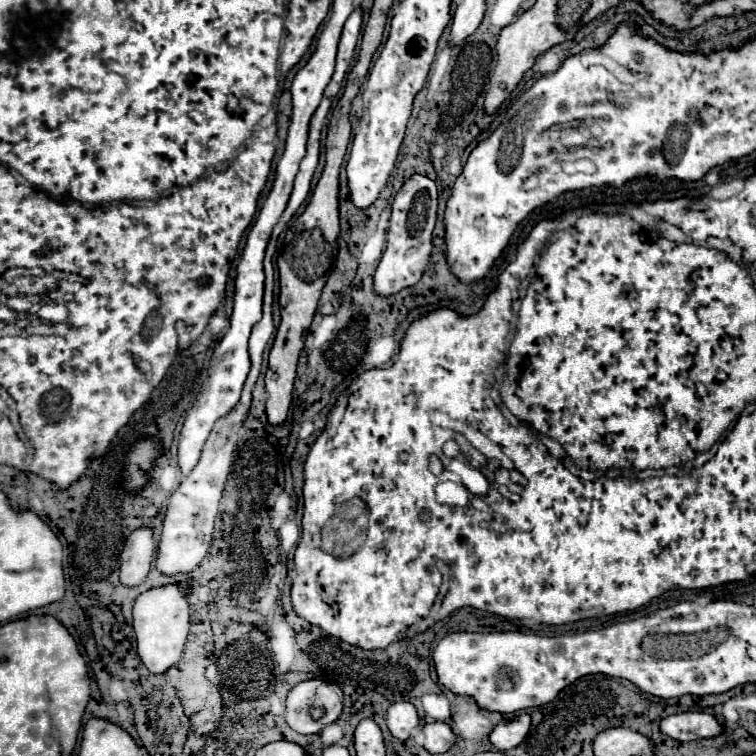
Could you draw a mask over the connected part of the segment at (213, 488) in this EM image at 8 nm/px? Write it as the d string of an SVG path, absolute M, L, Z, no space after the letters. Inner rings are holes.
M265 265L265 297L263 297L263 319L253 327L251 337L249 337L249 357L251 357L251 371L249 377L243 385L243 393L239 403L225 415L221 417L205 447L201 453L201 459L197 463L197 467L191 471L191 475L187 479L183 479L183 483L179 485L179 489L171 495L169 501L169 509L165 513L165 521L163 521L163 533L159 539L159 553L157 553L157 561L155 567L163 573L163 575L179 575L179 573L191 573L207 555L209 545L211 545L211 537L213 537L213 523L215 523L215 515L217 515L217 507L219 507L219 499L223 495L223 487L229 475L229 467L235 455L235 445L237 445L237 429L243 425L247 413L249 413L249 405L251 405L251 391L253 385L259 377L261 371L261 363L263 363L263 351L275 331L273 327L273 317L271 317L271 303L273 303L273 265Z

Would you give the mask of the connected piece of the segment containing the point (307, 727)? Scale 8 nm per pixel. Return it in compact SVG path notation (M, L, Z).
M309 679L295 685L287 695L287 725L301 733L313 735L333 723L343 709L343 691L323 679Z

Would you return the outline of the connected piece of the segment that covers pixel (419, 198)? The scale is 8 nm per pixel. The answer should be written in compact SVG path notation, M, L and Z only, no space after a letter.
M415 173L403 183L393 201L393 213L387 229L387 249L373 277L375 295L381 297L395 295L405 287L413 287L421 279L423 271L429 265L433 249L431 233L435 227L435 217L437 217L437 185L429 177Z

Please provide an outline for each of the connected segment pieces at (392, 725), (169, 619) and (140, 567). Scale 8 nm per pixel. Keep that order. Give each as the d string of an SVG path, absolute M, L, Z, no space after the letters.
M399 701L387 709L387 727L389 727L391 735L397 737L399 741L407 741L411 731L417 725L419 725L419 717L417 717L413 703Z
M177 585L149 589L137 597L133 605L133 631L137 639L137 655L151 673L165 673L181 661L189 633L189 605Z
M137 529L133 531L125 547L121 551L121 567L119 567L119 581L125 587L135 587L145 581L151 563L153 563L153 553L155 553L155 543L151 529Z

